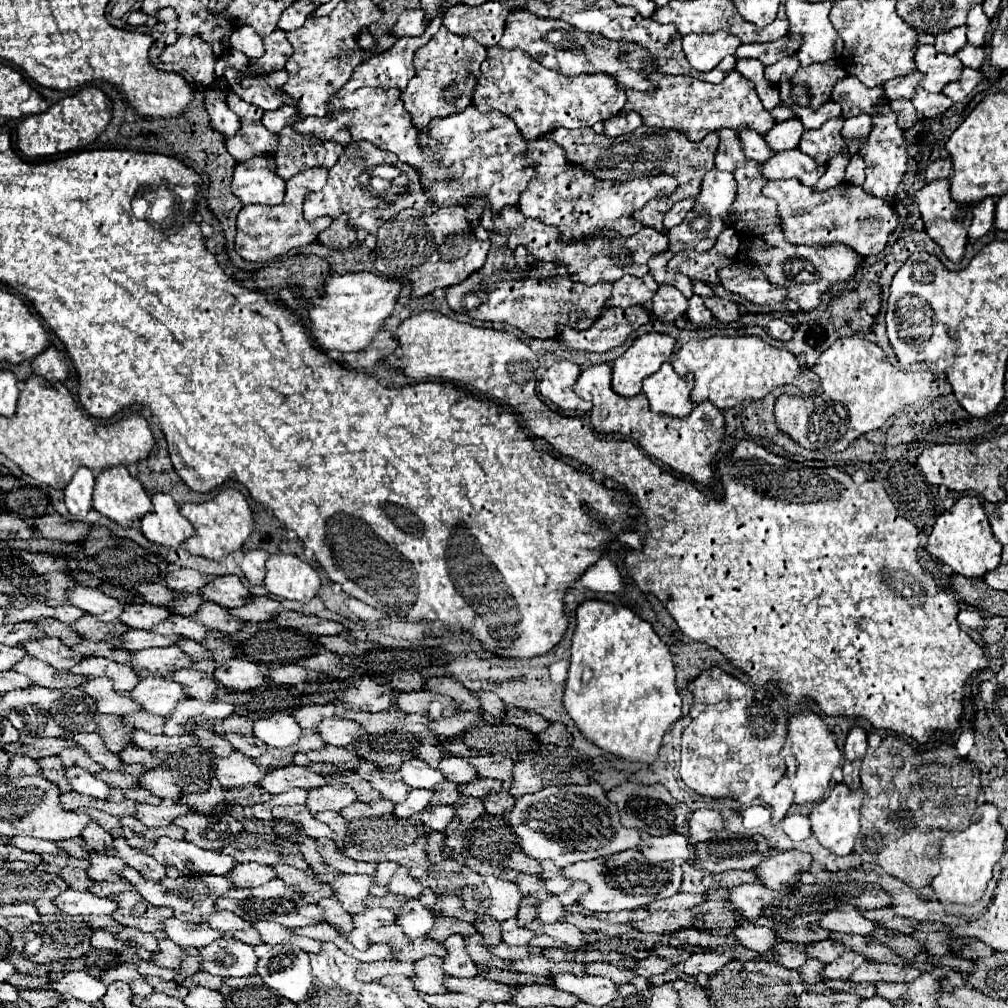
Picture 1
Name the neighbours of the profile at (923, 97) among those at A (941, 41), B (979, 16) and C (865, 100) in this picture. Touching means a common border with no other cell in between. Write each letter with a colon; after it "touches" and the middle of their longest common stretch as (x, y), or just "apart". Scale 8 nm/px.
A: apart
B: apart
C: apart

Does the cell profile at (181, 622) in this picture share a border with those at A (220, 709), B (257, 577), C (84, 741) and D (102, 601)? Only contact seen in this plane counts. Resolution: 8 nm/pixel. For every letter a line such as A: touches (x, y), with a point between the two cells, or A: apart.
A: apart
B: apart
C: apart
D: apart

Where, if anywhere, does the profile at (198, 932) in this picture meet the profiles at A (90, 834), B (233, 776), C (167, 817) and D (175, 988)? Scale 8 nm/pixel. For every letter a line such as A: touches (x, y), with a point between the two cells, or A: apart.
A: apart
B: apart
C: apart
D: apart

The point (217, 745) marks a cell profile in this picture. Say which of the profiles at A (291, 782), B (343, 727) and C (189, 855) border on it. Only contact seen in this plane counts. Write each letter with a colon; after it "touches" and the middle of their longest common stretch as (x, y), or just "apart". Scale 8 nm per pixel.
A: apart
B: apart
C: apart

